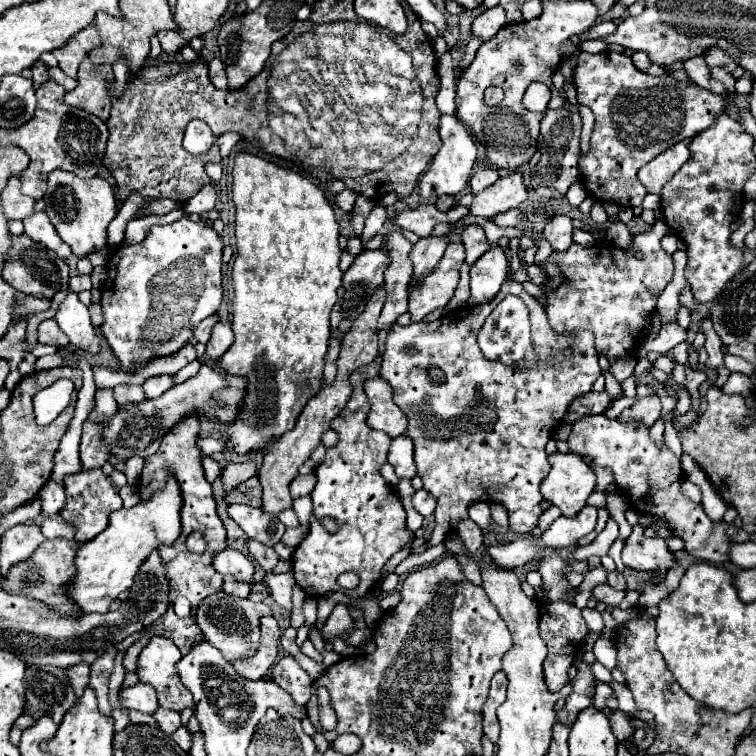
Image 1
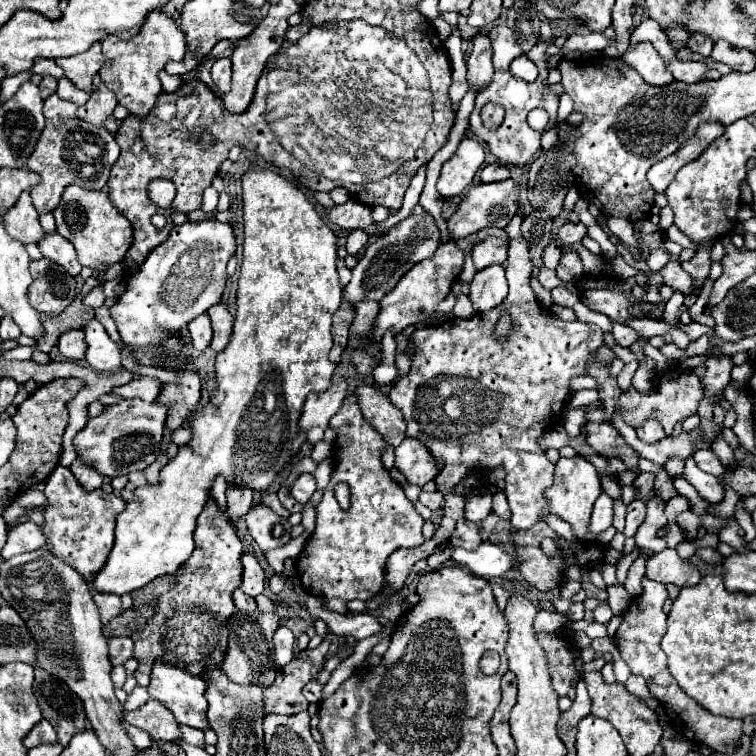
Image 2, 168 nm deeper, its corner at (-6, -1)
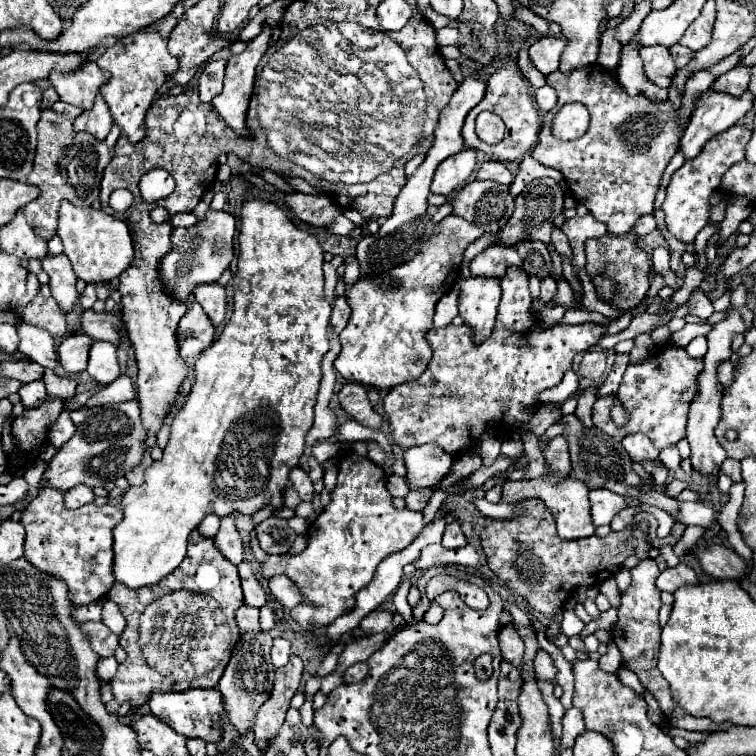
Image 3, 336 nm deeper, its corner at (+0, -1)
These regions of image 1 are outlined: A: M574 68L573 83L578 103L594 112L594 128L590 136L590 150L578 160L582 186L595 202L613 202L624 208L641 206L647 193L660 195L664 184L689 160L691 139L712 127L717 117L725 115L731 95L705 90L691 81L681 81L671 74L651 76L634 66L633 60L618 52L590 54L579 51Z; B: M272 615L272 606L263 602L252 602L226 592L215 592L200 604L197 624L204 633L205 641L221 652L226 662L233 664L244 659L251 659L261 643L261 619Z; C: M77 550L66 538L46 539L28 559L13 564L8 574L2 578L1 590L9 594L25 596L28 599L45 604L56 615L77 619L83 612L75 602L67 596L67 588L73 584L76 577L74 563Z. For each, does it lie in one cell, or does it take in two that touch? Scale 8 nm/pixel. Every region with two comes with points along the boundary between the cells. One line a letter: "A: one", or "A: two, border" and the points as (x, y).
A: two, border (690, 139), (682, 139), (662, 151), (650, 159), (637, 172), (637, 179), (647, 192)
B: one
C: one

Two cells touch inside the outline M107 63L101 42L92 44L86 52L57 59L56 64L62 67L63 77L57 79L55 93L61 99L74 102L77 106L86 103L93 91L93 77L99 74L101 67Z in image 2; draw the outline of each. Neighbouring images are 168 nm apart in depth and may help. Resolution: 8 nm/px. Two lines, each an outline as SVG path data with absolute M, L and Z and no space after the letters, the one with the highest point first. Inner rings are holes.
M101 42L92 44L86 52L56 60L56 64L62 67L63 76L70 79L78 89L82 89L88 94L93 91L93 77L99 74L101 67L107 63L108 60L103 55Z
M66 76L59 77L57 79L58 85L55 93L58 94L61 99L67 99L68 101L74 102L75 105L80 106L89 99L89 94L82 89L78 89L70 79Z

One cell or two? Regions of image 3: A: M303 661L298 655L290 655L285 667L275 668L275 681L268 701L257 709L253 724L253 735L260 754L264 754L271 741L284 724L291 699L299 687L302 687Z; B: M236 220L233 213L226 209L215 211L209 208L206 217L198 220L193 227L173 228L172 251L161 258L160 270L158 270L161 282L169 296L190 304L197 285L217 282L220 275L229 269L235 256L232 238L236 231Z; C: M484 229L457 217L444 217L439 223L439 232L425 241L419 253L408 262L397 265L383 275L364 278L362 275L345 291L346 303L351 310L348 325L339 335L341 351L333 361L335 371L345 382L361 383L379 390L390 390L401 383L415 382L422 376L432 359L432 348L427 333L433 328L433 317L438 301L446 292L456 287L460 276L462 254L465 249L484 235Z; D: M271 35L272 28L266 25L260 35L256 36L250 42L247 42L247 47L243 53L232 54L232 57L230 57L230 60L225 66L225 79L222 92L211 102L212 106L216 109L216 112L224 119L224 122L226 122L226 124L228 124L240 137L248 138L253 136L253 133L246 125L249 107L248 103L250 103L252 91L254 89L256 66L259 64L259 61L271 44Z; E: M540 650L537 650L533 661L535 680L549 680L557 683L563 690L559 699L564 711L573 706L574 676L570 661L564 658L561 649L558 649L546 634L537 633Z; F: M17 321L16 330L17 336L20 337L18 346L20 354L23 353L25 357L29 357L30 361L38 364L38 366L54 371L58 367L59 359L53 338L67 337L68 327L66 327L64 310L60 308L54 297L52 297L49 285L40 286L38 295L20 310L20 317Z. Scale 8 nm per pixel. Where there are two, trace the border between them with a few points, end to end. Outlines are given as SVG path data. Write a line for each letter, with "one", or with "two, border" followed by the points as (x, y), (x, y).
A: one
B: one
C: one
D: one
E: two, border (541, 647), (556, 668), (555, 681)
F: two, border (20, 317), (30, 324), (44, 328), (52, 338)

